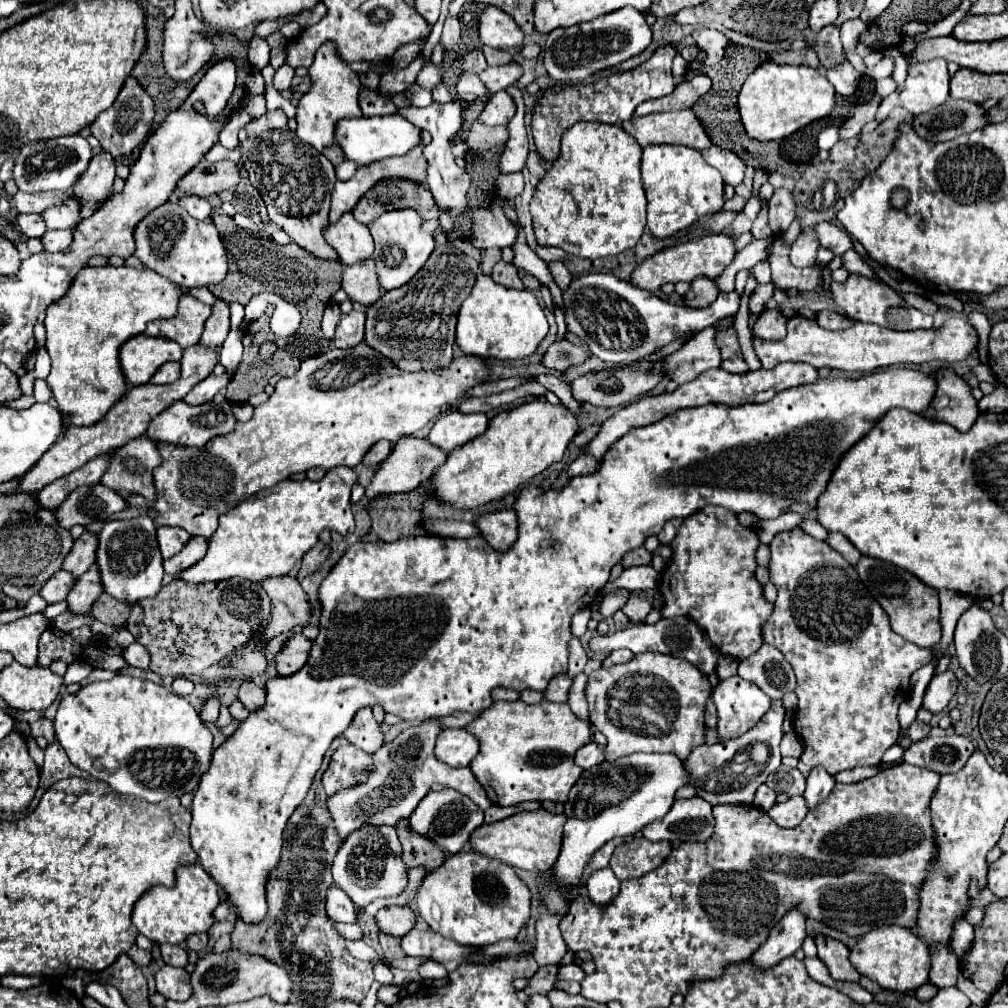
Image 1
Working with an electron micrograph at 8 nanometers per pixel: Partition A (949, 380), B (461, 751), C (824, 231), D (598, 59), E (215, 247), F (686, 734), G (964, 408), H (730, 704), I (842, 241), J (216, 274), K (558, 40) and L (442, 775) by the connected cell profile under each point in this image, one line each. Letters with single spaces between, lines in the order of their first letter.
A G
B
C I
D K
E J
F
H
L

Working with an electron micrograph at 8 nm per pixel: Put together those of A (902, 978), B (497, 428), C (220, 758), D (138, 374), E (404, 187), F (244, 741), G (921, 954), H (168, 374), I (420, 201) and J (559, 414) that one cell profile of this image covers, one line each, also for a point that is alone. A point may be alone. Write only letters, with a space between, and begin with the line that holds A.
A G
B J
C F
D
E I
H

